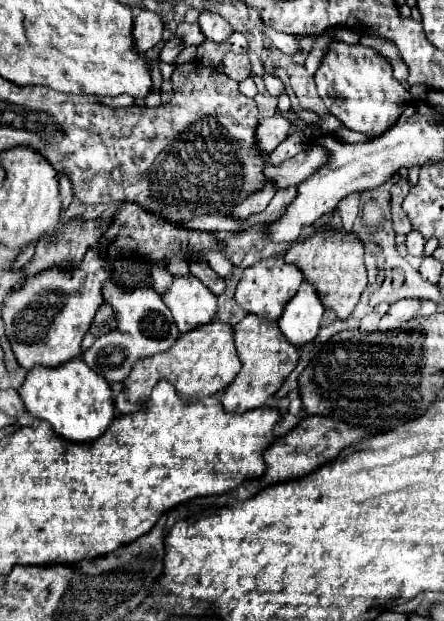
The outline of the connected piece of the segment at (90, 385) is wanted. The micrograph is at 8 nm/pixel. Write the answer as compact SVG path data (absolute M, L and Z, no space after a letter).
M81 357L57 369L31 369L25 377L25 383L19 387L19 395L25 403L25 409L33 417L49 421L55 433L61 433L61 437L67 441L95 441L101 437L101 433L105 433L115 417L115 401L109 383L101 375L97 377L97 373L93 373Z

